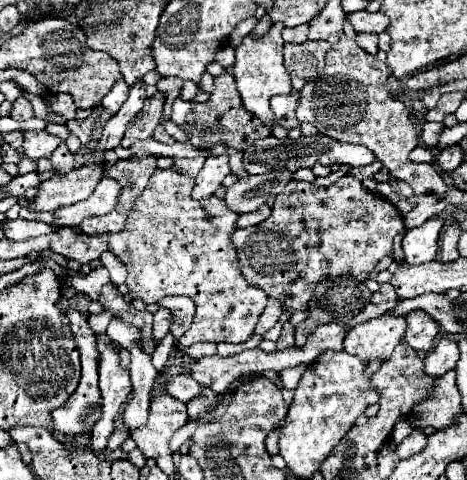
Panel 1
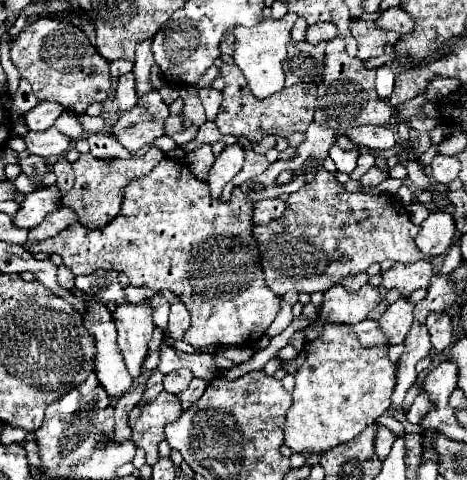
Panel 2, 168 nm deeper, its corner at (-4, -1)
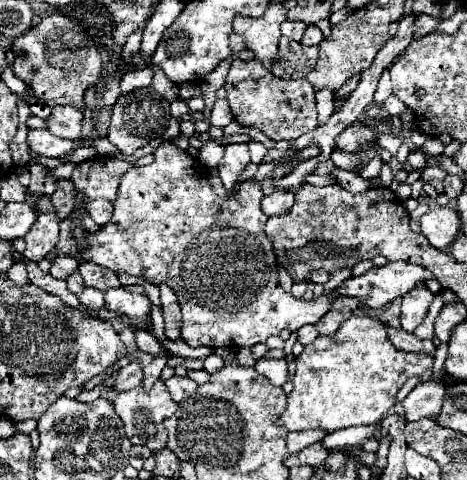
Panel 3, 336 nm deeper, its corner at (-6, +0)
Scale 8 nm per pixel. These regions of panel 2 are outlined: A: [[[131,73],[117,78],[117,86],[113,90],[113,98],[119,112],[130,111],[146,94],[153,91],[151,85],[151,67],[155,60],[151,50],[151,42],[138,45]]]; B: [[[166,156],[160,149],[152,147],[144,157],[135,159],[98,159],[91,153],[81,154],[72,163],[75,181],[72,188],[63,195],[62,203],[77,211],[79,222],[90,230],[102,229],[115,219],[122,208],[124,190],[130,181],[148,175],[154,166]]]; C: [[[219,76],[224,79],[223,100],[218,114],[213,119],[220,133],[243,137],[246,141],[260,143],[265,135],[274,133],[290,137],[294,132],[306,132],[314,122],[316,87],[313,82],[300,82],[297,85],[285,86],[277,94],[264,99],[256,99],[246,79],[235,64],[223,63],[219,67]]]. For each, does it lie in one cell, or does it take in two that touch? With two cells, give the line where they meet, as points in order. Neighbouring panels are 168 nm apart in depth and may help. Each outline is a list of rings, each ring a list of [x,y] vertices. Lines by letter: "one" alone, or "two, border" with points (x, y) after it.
A: two, border (131, 71), (134, 79), (135, 93), (139, 100)
B: one
C: one

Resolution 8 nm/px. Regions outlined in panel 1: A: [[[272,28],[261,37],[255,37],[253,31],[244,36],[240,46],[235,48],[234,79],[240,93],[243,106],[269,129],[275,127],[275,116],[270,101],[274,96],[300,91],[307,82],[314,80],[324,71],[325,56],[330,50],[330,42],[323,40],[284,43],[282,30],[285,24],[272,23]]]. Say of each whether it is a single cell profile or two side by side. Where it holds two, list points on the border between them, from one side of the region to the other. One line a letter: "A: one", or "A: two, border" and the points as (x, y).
A: two, border (285, 43), (282, 46), (282, 61), (289, 75), (289, 84), (293, 90)

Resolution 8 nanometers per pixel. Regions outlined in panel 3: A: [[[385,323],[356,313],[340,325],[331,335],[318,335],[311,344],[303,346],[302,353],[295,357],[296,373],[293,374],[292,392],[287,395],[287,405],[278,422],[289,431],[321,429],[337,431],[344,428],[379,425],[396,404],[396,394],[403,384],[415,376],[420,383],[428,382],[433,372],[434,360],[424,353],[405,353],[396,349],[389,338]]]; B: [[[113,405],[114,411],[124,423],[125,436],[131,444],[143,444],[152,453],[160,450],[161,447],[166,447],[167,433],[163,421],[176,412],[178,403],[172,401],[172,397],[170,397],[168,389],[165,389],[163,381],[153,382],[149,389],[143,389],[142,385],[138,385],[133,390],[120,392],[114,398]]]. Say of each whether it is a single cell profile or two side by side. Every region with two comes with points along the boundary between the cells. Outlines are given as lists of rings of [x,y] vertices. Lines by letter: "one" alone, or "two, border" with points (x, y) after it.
A: one
B: one

